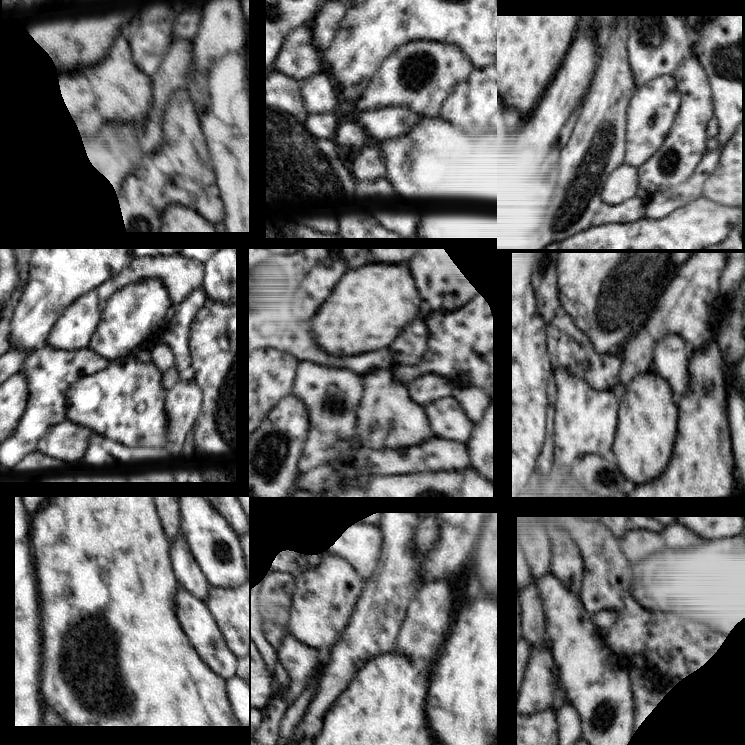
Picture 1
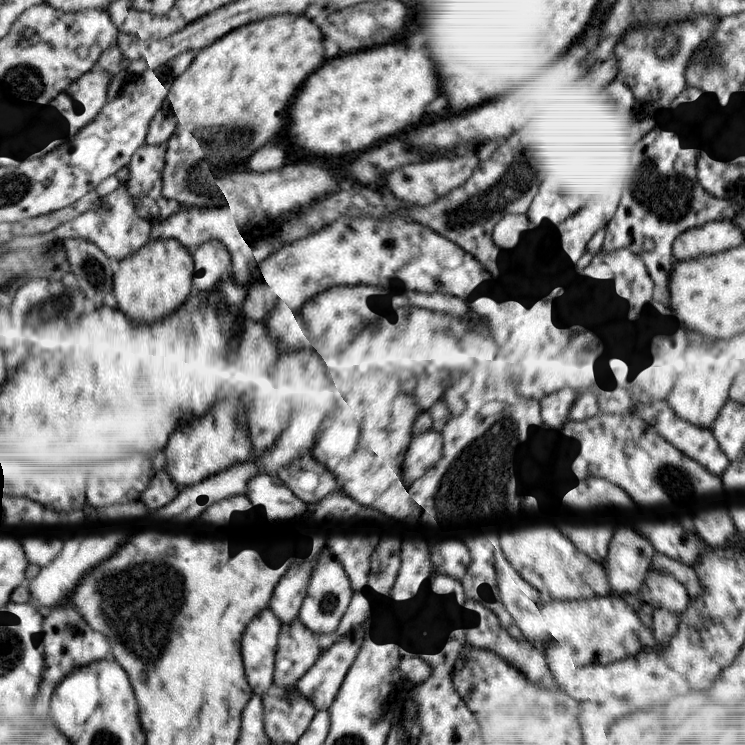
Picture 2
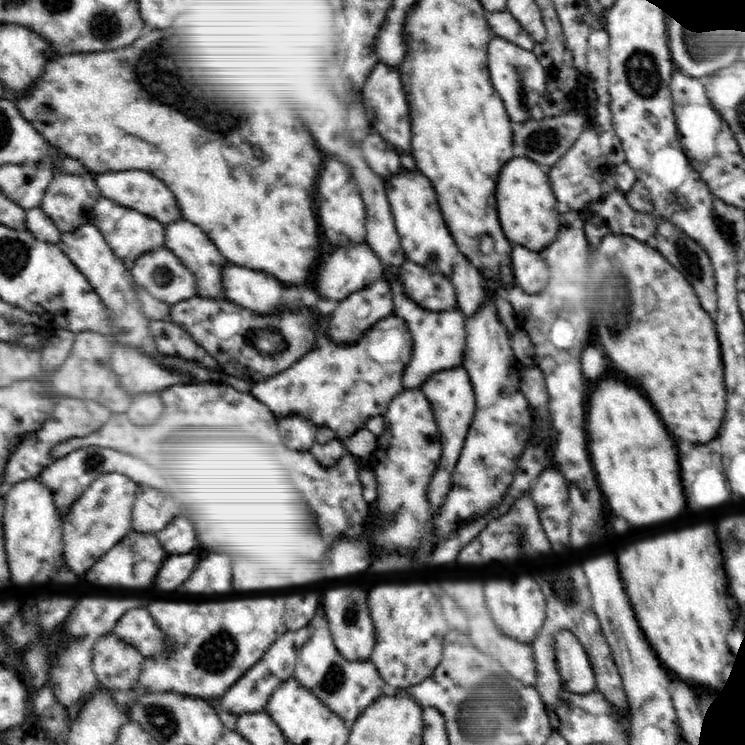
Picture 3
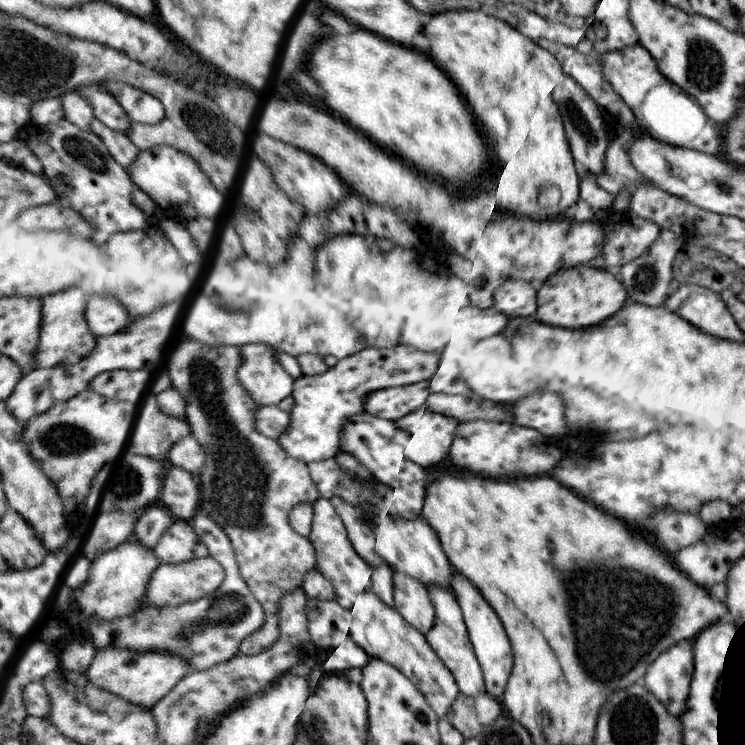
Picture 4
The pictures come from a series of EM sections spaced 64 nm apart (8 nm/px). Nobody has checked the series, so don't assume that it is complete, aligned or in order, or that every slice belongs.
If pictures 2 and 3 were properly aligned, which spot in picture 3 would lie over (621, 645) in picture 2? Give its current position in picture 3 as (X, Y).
(25, 562)

